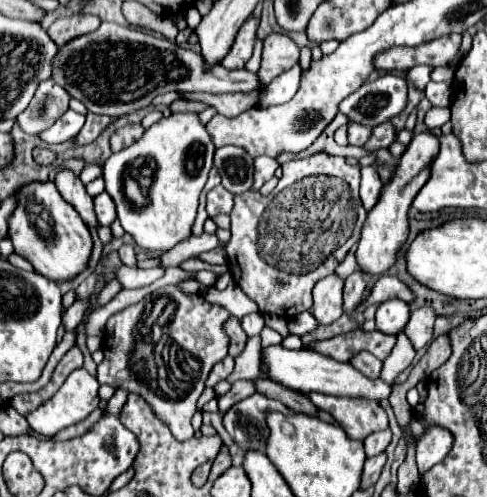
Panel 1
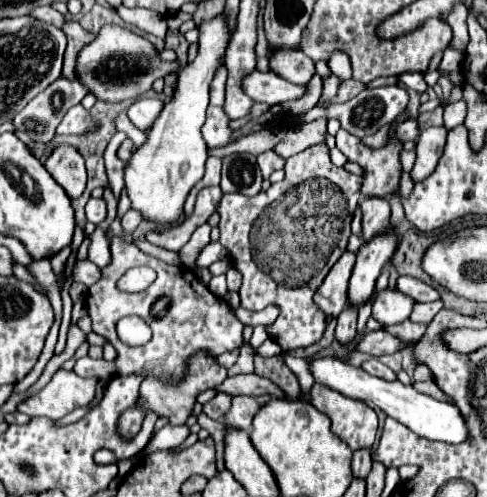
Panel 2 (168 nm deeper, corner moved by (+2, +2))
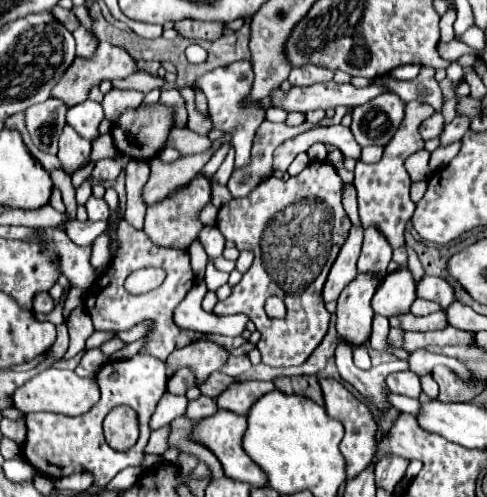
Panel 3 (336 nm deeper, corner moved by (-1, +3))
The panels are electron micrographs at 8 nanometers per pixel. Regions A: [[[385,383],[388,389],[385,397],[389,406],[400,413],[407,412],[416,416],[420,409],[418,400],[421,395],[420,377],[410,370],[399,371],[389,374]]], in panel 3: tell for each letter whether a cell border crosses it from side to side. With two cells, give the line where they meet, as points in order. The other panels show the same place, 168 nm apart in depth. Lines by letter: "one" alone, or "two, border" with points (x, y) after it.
A: two, border (388, 390), (403, 395), (417, 398)

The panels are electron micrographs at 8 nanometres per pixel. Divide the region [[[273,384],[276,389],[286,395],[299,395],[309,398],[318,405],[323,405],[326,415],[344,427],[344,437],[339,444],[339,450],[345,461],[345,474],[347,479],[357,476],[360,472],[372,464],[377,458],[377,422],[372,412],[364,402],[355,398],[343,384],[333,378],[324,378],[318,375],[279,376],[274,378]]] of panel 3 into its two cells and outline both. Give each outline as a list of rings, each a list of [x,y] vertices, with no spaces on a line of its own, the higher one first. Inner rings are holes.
[[[318,375],[279,376],[274,378],[273,384],[286,395],[304,396],[318,405],[323,405]]]
[[[318,376],[318,382],[323,394],[323,408],[326,415],[337,422],[341,422],[344,427],[344,437],[339,444],[339,450],[345,461],[345,474],[347,479],[357,476],[360,472],[372,464],[372,460],[377,458],[377,422],[372,412],[364,402],[355,398],[343,384],[333,378]]]

